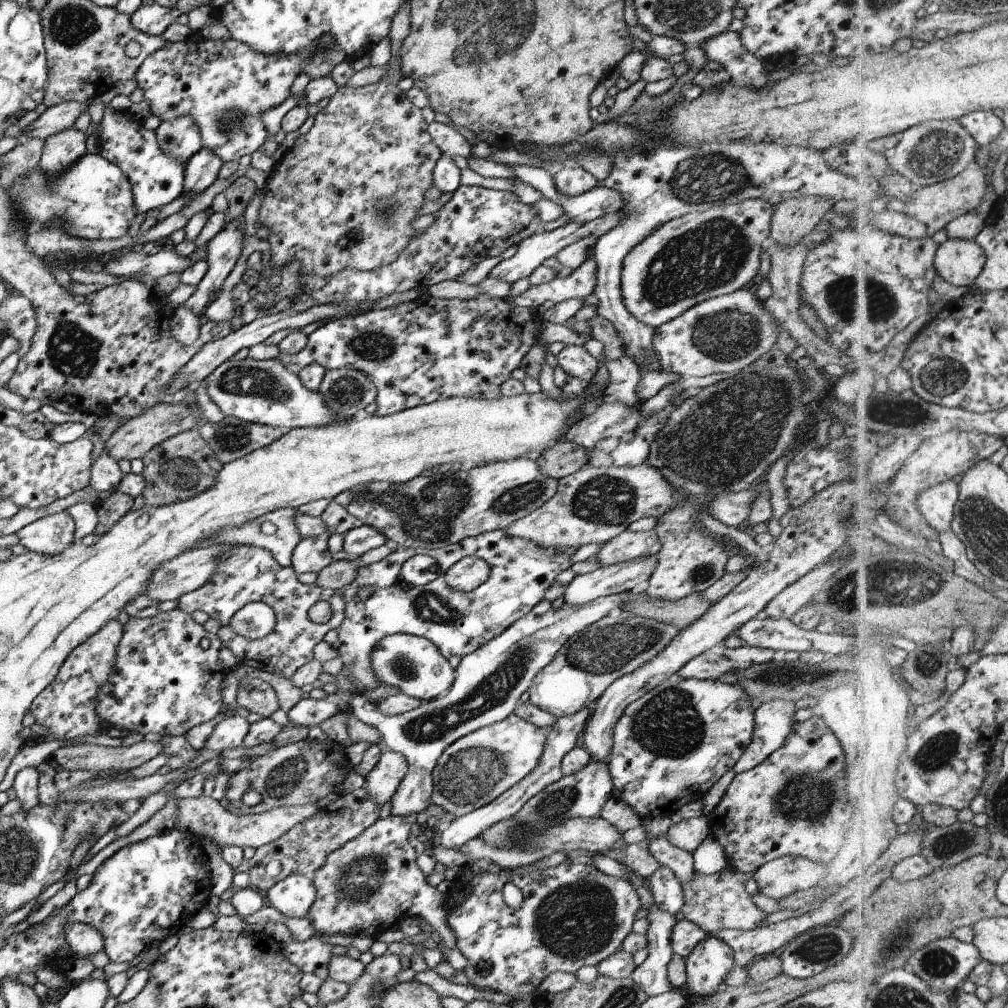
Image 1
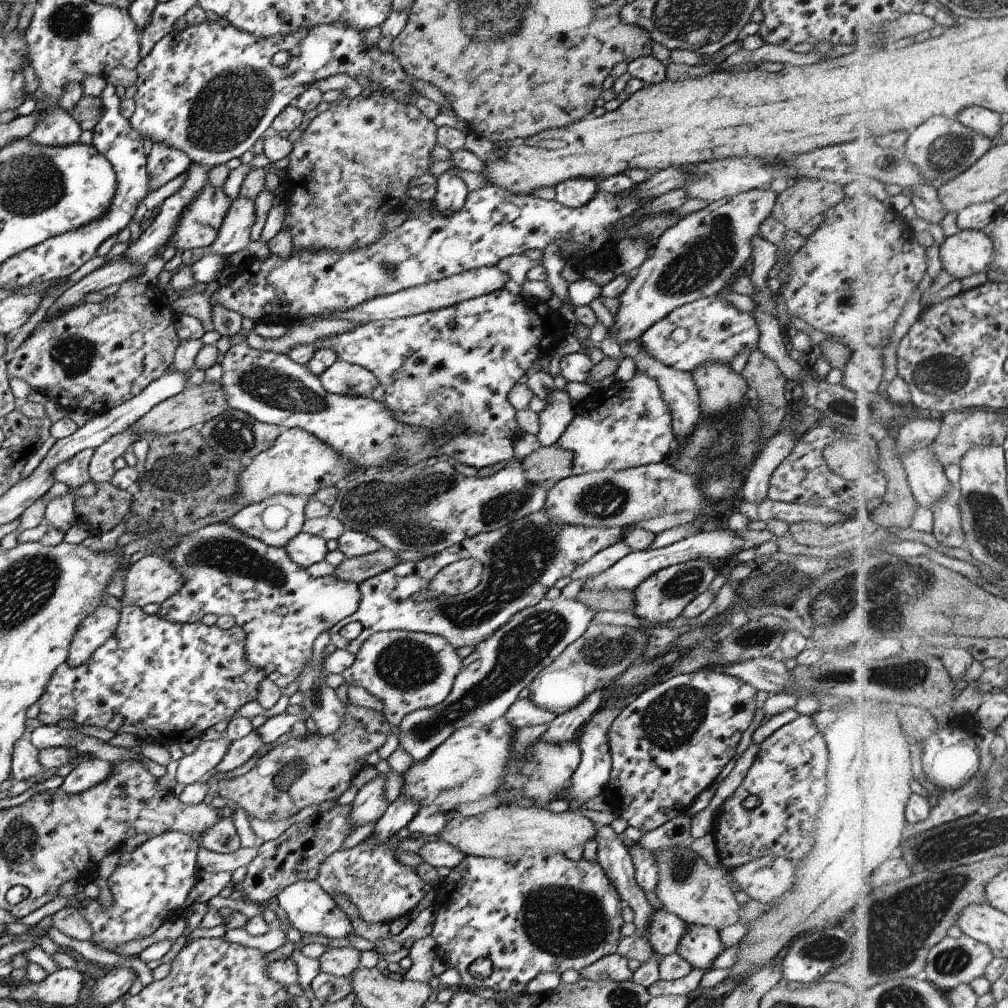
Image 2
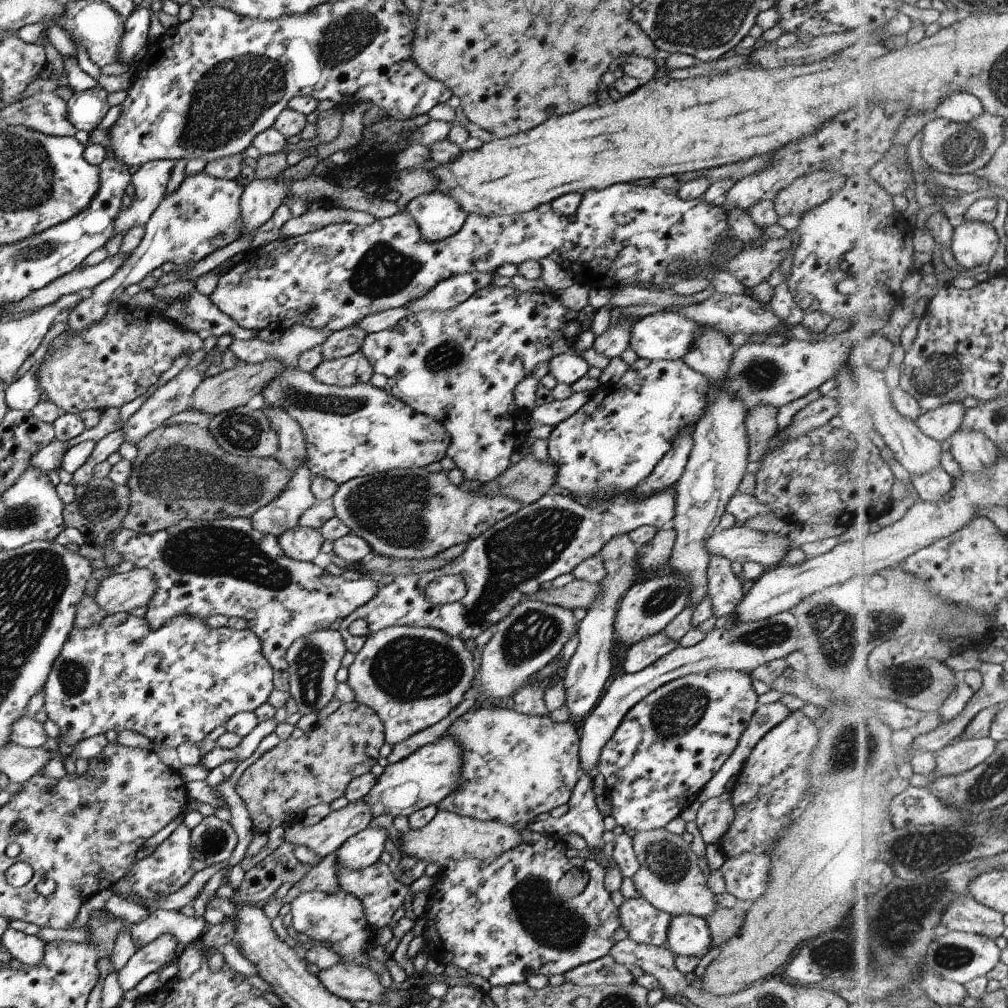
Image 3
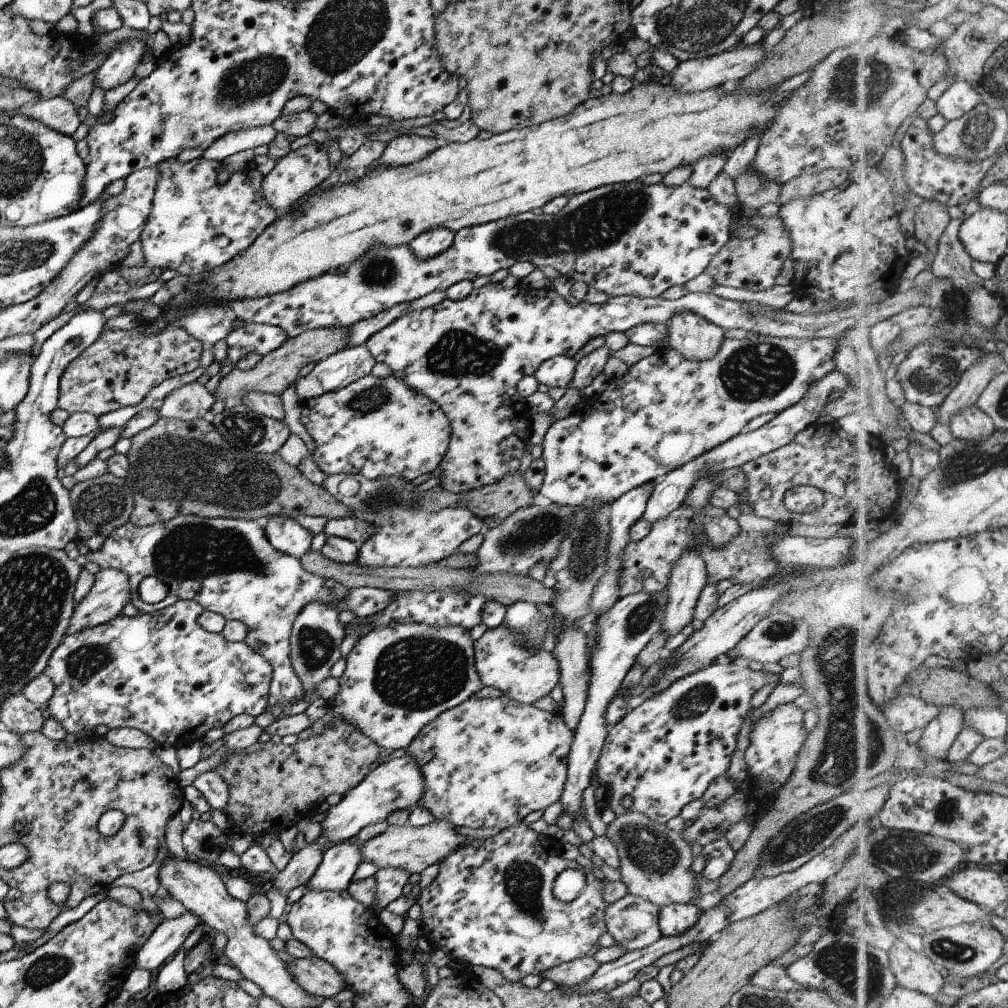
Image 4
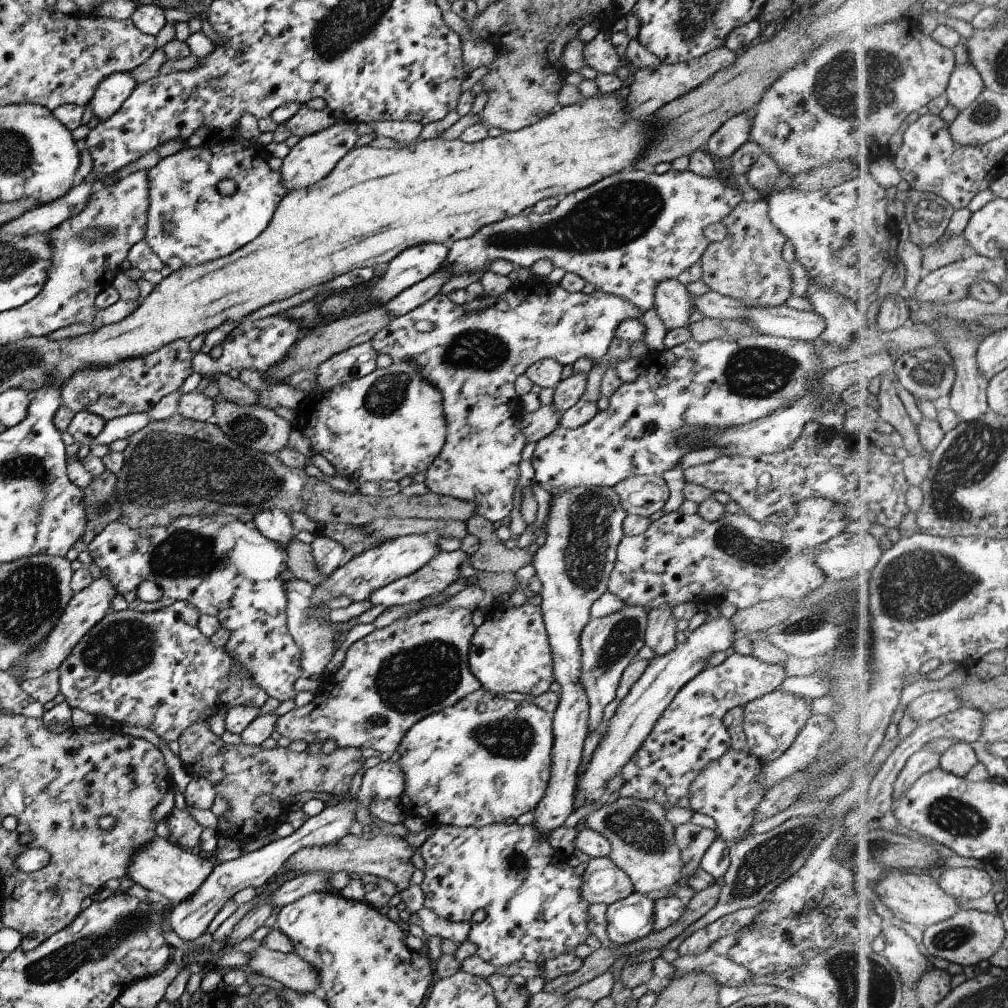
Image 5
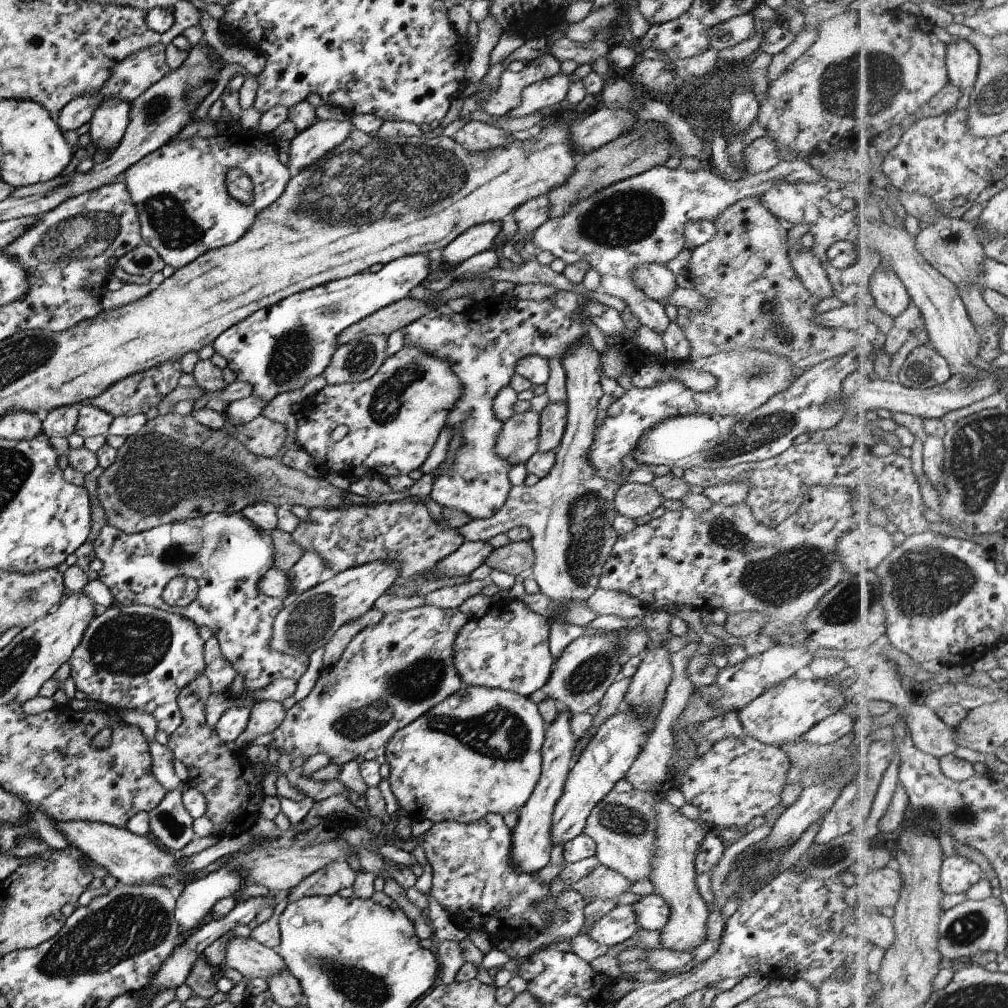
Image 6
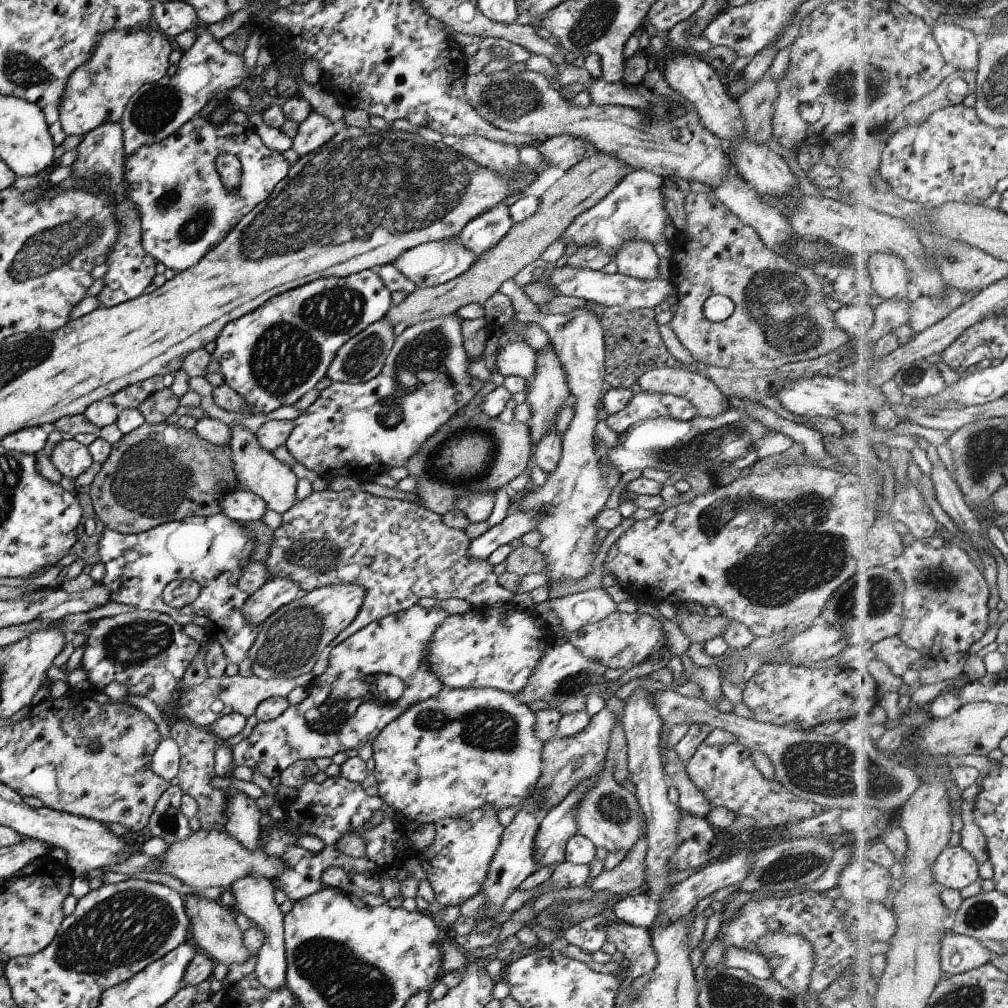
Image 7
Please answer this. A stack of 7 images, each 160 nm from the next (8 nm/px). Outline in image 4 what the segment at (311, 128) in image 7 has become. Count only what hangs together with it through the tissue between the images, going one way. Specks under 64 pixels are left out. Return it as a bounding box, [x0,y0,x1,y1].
[260,143,332,214]

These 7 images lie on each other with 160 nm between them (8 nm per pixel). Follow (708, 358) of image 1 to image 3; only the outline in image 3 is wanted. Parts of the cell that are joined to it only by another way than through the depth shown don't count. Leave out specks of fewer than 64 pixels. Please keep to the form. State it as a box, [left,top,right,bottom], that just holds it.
[628,310,711,360]

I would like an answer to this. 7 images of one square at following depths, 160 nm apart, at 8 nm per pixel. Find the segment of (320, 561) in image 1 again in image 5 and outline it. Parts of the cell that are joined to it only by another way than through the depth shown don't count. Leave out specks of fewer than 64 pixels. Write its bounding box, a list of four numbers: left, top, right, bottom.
[251,510,295,547]

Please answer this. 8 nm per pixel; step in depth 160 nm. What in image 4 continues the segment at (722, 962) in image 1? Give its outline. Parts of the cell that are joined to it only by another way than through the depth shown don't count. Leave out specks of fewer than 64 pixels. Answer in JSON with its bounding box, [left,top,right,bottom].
[658,903,700,936]

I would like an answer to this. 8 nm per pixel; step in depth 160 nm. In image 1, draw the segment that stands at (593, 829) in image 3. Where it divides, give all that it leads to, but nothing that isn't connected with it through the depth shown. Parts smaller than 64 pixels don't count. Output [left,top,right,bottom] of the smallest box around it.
[626,873,675,996]

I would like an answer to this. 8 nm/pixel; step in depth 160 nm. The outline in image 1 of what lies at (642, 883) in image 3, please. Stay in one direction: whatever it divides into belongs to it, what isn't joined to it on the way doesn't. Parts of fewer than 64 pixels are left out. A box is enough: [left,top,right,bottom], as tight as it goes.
[680,867,766,935]

